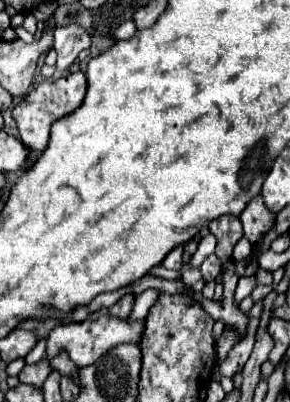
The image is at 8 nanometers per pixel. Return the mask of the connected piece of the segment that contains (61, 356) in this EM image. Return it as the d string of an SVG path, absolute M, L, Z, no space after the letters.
M58 353L58 357L54 357L54 361L50 361L50 365L52 365L52 369L58 369L62 375L72 375L74 381L78 383L78 377L76 377L78 367L70 361L70 357L66 357L66 353Z

